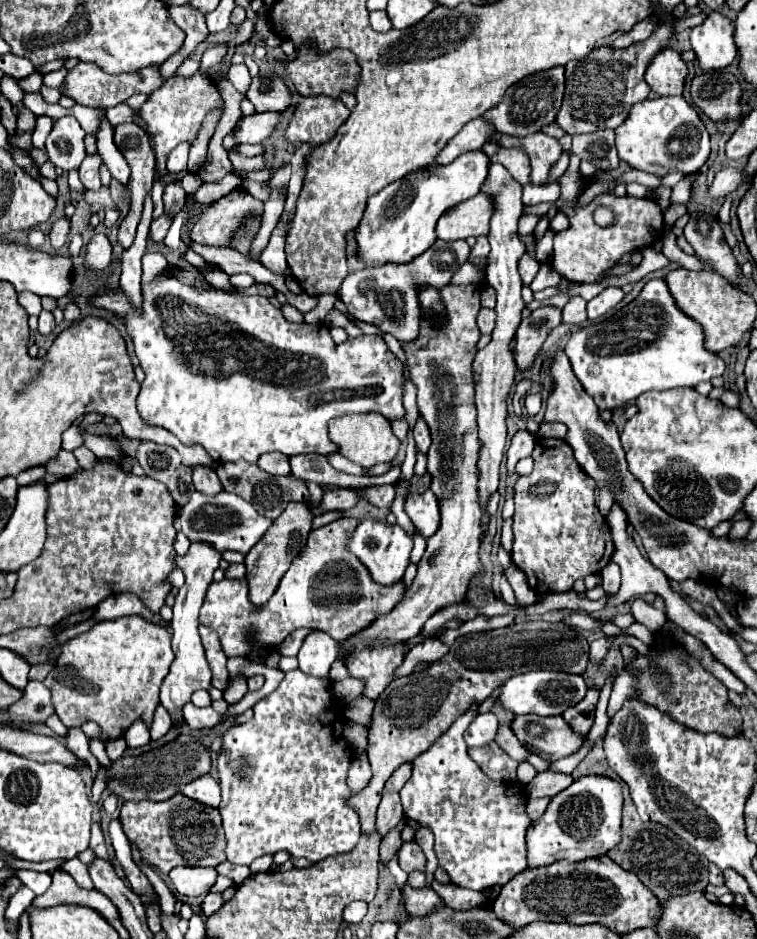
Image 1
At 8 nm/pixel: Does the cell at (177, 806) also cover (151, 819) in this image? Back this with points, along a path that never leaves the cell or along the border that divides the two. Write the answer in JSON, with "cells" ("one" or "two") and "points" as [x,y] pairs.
{"cells":"one","points":[[151,816]]}

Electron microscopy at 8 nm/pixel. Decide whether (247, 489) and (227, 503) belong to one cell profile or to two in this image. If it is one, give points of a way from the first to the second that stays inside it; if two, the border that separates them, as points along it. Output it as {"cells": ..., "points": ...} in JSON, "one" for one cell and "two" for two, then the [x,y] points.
{"cells":"two","points":[[223,491],[238,494],[243,500],[250,502],[259,511],[259,514],[265,515],[267,518],[270,518],[273,521]]}

